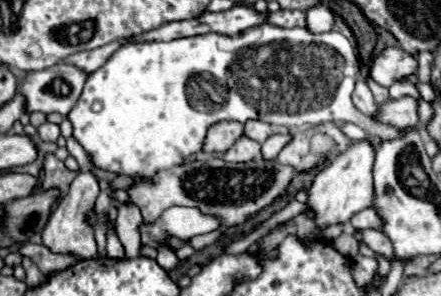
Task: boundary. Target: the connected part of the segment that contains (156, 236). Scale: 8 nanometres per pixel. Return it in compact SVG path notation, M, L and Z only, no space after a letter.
M169 207L163 211L161 219L155 219L153 223L141 221L139 233L143 245L163 247L169 245L169 239L187 243L197 235L221 229L221 225L221 217L197 211L197 207Z

